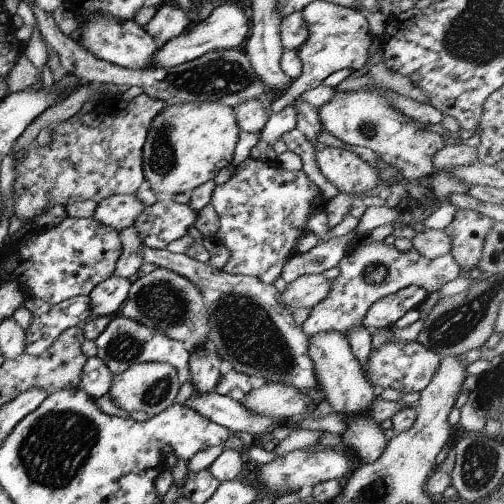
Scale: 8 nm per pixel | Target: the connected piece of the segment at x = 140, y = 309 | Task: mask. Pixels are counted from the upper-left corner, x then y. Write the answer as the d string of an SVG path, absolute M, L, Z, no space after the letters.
M156 267L131 283L118 314L153 327L169 338L181 341L189 354L195 347L207 344L207 313L202 294L190 280L166 268Z

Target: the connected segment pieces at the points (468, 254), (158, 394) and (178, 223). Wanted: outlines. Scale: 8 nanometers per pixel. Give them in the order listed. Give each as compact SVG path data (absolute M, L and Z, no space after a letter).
M456 210L450 224L442 231L450 240L450 255L463 269L473 269L479 262L484 236L493 219L470 210Z
M168 362L133 363L123 372L112 376L109 393L116 406L127 412L141 410L150 417L172 405L173 398L181 382L176 375L176 368Z
M168 199L145 205L133 226L138 230L143 246L165 249L171 241L187 235L187 228L193 226L196 217L196 212L187 203Z

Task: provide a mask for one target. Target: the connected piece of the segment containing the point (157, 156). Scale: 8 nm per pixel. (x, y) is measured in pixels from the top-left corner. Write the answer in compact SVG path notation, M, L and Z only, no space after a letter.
M220 102L167 105L153 118L144 138L141 153L144 186L154 194L174 197L213 180L220 168L231 163L239 131L234 108Z

